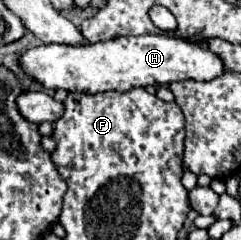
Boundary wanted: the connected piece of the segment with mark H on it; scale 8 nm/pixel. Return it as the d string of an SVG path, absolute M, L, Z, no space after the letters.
M169 35L119 37L113 41L85 45L39 45L21 55L23 69L47 89L81 93L131 91L147 85L171 85L175 81L209 81L223 73L223 63L209 49Z

